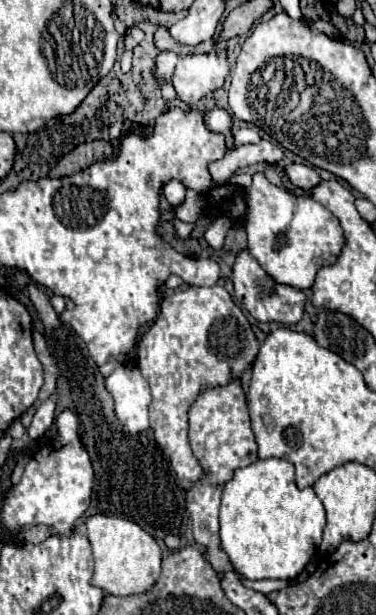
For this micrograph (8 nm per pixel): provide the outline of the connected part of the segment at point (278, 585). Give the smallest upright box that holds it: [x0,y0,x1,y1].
[240,577,296,593]

